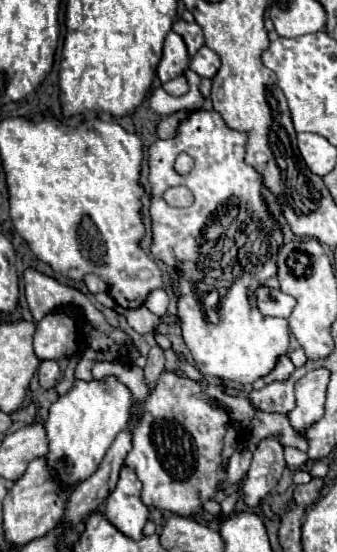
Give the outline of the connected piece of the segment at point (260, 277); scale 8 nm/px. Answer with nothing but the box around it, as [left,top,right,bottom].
[150,110,290,386]

